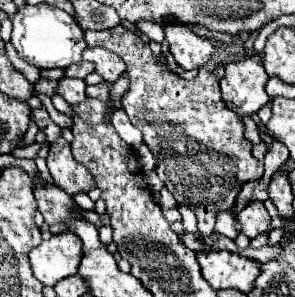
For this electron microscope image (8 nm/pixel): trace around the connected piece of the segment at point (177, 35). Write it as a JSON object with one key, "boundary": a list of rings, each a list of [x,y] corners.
{"boundary":[[[183,24],[163,26],[163,32],[165,32],[165,40],[169,42],[169,50],[173,58],[183,70],[193,70],[209,62],[213,52],[209,38],[195,34],[189,26]]]}

